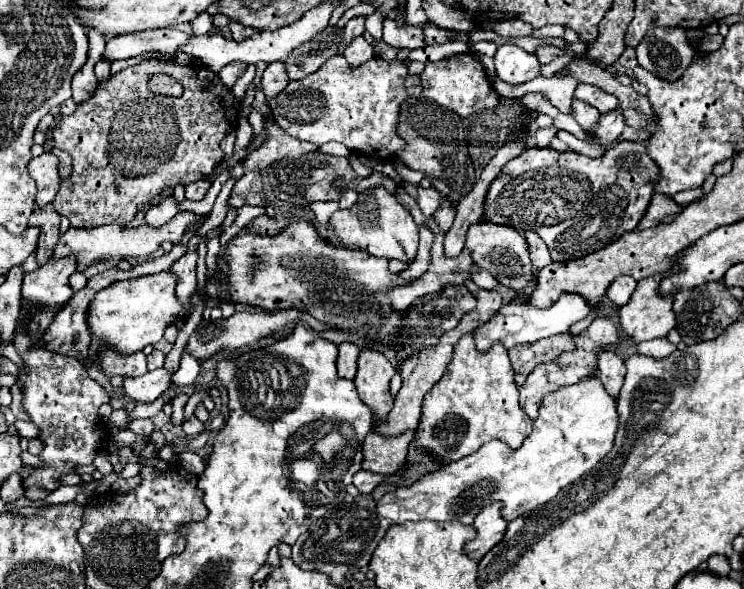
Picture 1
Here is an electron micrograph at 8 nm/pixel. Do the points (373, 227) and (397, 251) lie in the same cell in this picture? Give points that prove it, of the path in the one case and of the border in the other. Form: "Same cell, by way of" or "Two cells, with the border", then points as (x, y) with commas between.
Same cell, by way of (384, 241)

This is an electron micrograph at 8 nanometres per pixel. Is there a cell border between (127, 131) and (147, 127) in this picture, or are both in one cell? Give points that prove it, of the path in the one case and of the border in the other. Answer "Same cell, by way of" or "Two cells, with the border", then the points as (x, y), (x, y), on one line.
Same cell, by way of (143, 127)

